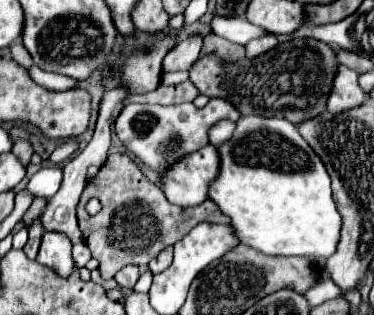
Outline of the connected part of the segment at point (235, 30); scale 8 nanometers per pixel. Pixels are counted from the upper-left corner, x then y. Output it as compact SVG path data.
M234 17L234 19L212 19L212 31L220 37L226 37L232 43L246 45L250 40L264 36L267 32L261 27L252 25L246 19Z

